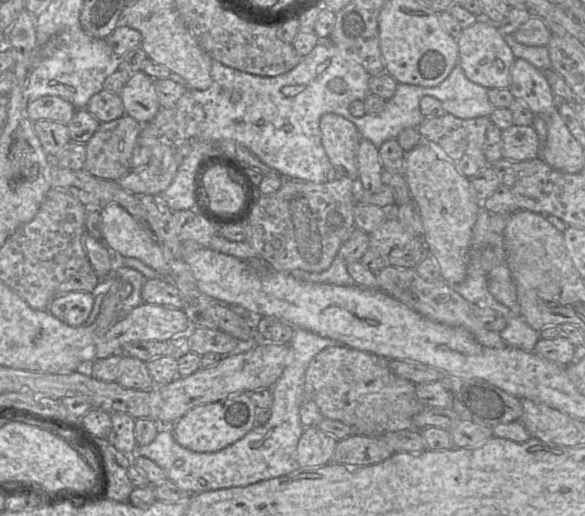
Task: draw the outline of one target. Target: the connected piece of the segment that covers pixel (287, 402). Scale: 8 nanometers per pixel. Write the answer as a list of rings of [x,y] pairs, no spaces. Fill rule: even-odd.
[[[296,328],[291,341],[287,344],[288,355],[286,366],[276,383],[271,387],[273,403],[270,408],[270,418],[261,425],[254,427],[243,438],[232,445],[215,453],[197,453],[179,445],[174,439],[169,427],[161,427],[156,438],[146,446],[137,446],[135,455],[148,458],[158,465],[167,475],[167,479],[183,491],[200,493],[232,487],[245,487],[260,481],[285,476],[297,471],[300,466],[296,458],[296,450],[305,427],[300,420],[300,409],[305,402],[305,373],[311,360],[328,347],[341,345],[339,342],[322,337],[316,333]]]

